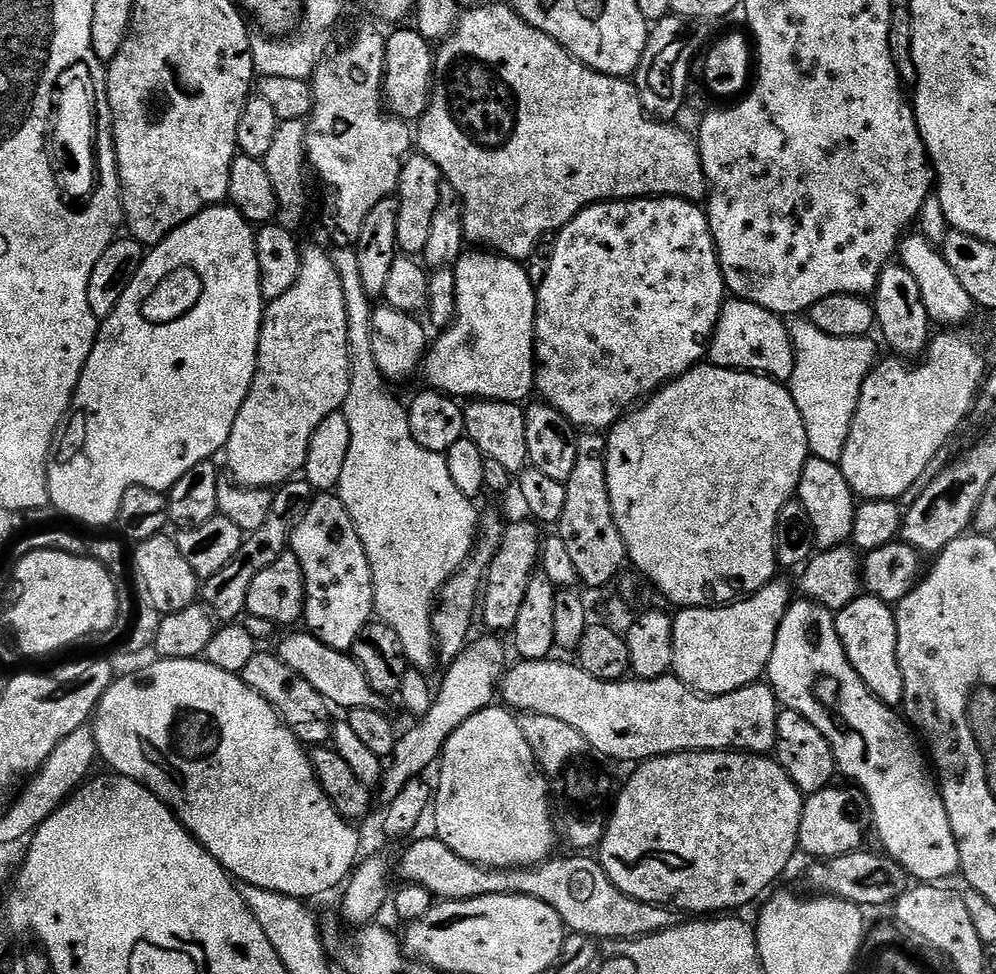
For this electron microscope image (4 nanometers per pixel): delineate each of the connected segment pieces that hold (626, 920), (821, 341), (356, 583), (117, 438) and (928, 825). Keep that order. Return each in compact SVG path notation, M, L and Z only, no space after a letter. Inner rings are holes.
M435 834L415 840L400 856L401 881L422 886L437 901L473 900L483 896L538 898L538 902L546 902L550 910L559 914L569 933L590 936L597 942L637 940L682 923L679 911L663 904L635 900L618 890L618 886L610 882L599 859L592 857L591 860L588 854L557 855L530 868L487 868L454 854L454 850L450 850L450 846Z
M807 318L791 325L792 348L796 351L796 365L792 371L790 391L806 426L809 453L817 460L839 464L846 438L858 406L862 382L877 363L876 348L871 339L862 336L831 336L822 334Z
M319 493L297 520L289 540L304 576L305 629L339 652L351 651L354 640L373 617L373 576L369 559L339 495Z
M206 208L155 245L145 255L138 271L133 274L118 306L114 306L111 314L99 325L96 341L90 350L90 358L86 358L86 366L78 378L76 393L72 395L72 405L68 408L67 417L59 429L53 449L48 453L48 499L51 507L56 507L62 515L69 516L80 524L93 524L96 528L102 527L103 524L111 525L118 514L122 494L126 494L130 486L142 486L155 492L167 493L169 488L176 485L178 478L186 474L186 470L194 470L194 466L204 460L212 460L215 452L223 453L228 446L234 418L238 418L238 410L242 410L242 402L246 402L246 394L254 382L260 324L264 320L265 307L266 301L260 289L256 232L253 225L249 224L246 218L242 218L237 208Z
M793 599L778 626L766 680L771 684L777 701L787 711L802 714L802 718L806 718L806 722L810 722L810 726L814 726L814 730L818 730L818 734L826 738L826 742L832 747L837 769L843 775L845 772L864 791L864 796L872 807L872 820L876 823L876 832L884 843L883 851L886 855L894 863L902 865L909 877L916 882L948 882L952 875L957 875L960 872L958 842L950 830L950 818L946 814L944 799L941 798L937 781L926 763L925 753L913 729L901 719L897 709L883 704L865 686L854 666L850 666L838 638L836 617L829 608L822 607L814 600Z

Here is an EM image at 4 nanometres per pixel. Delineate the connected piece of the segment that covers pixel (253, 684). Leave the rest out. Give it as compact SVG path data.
M257 650L254 658L246 662L242 679L246 686L250 686L262 698L266 698L268 705L280 715L282 721L296 736L297 740L305 746L324 746L331 741L334 720L328 717L330 705L306 678L294 674L280 661L279 655L275 651L264 652Z

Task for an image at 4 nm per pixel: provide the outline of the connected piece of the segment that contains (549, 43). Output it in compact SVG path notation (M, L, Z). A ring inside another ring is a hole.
M507 3L484 4L469 8L456 22L456 28L444 40L439 41L434 52L434 71L432 74L432 90L428 97L428 105L420 115L414 128L414 144L419 155L430 158L440 172L441 177L453 188L464 220L464 239L469 245L491 250L510 260L527 261L536 251L544 235L555 234L566 227L584 208L592 204L602 204L610 200L634 200L637 198L655 198L657 196L678 196L685 200L700 202L707 197L707 180L704 167L700 162L700 149L697 141L688 132L675 128L675 123L661 122L644 111L640 95L636 93L635 83L619 76L607 76L587 68L582 61L573 60L571 54L554 42L546 34L542 34L534 26L530 26Z

